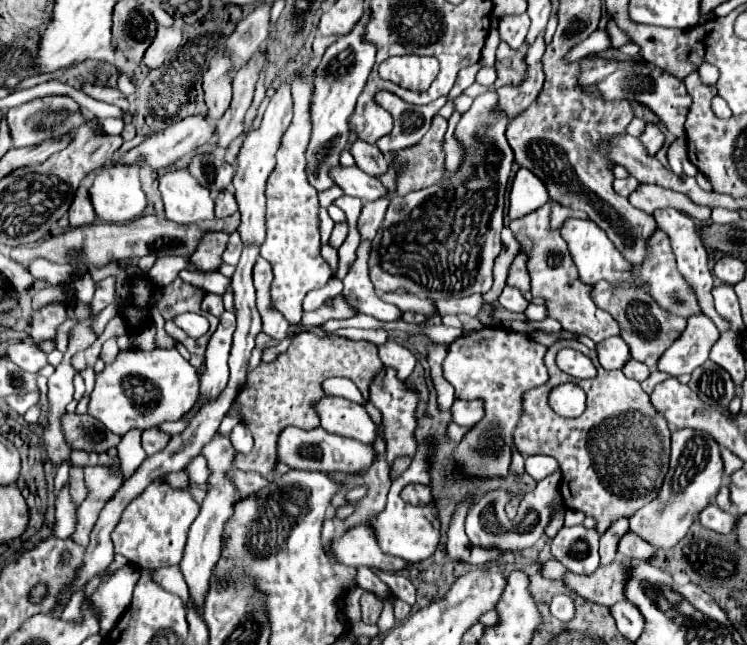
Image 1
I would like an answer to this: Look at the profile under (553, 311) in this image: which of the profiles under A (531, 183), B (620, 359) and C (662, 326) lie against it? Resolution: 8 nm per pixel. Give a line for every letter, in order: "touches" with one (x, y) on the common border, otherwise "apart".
A: touches (530, 212)
B: touches (608, 338)
C: touches (607, 311)

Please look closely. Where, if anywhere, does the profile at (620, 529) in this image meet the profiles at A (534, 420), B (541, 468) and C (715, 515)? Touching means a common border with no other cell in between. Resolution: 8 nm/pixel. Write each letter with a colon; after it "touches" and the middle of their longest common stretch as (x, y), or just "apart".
A: touches (612, 523)
B: apart
C: apart

